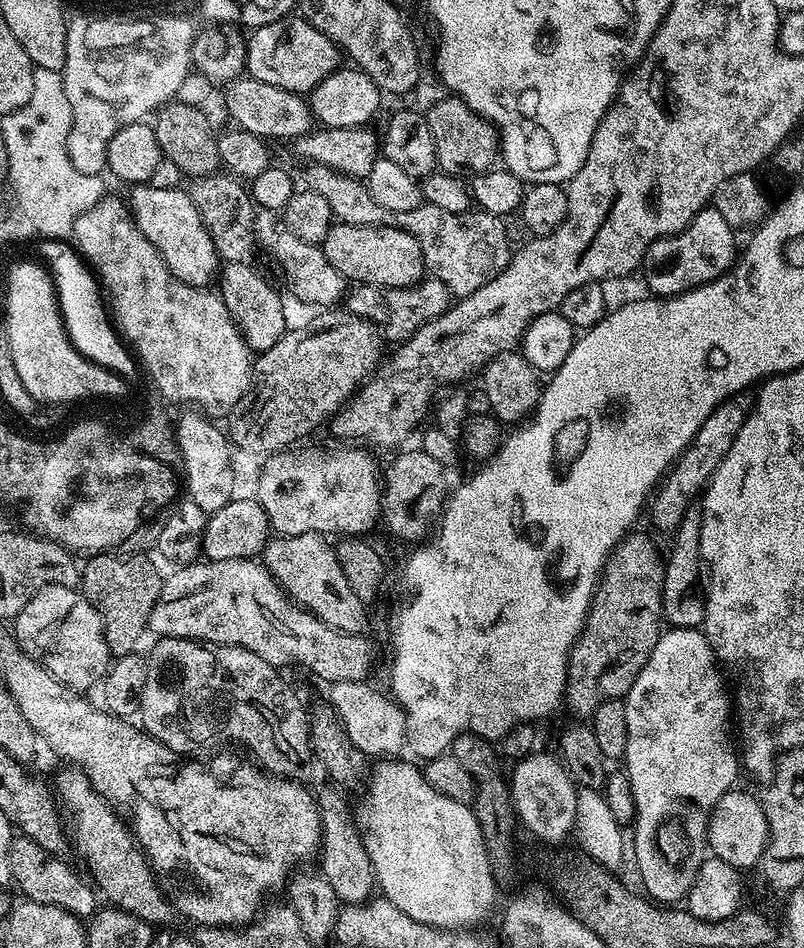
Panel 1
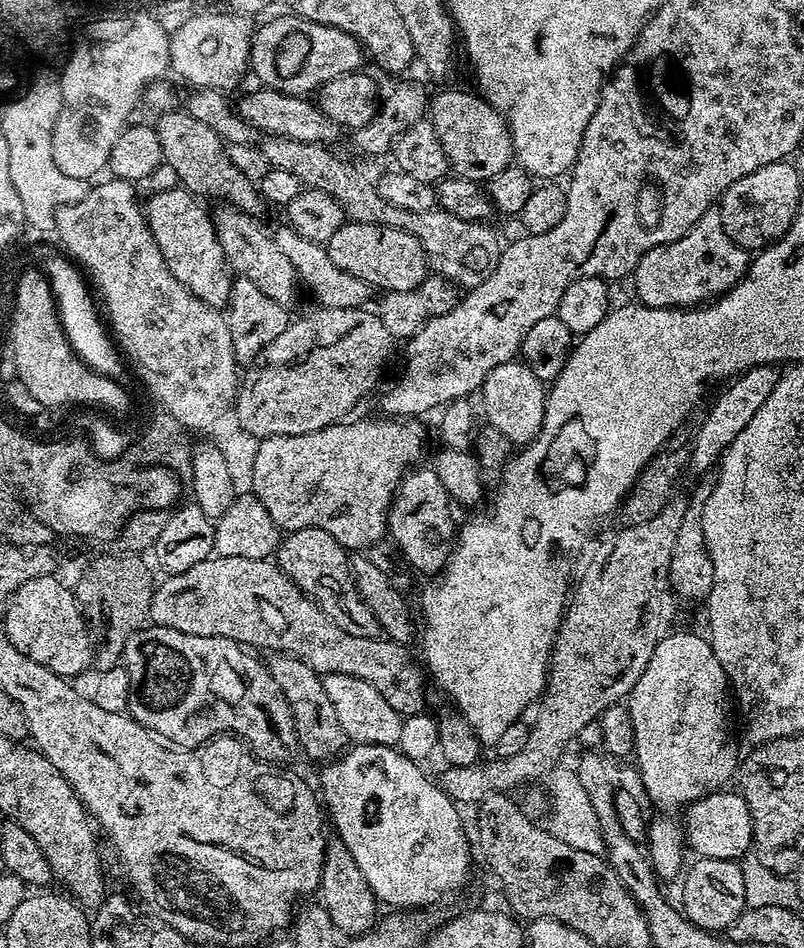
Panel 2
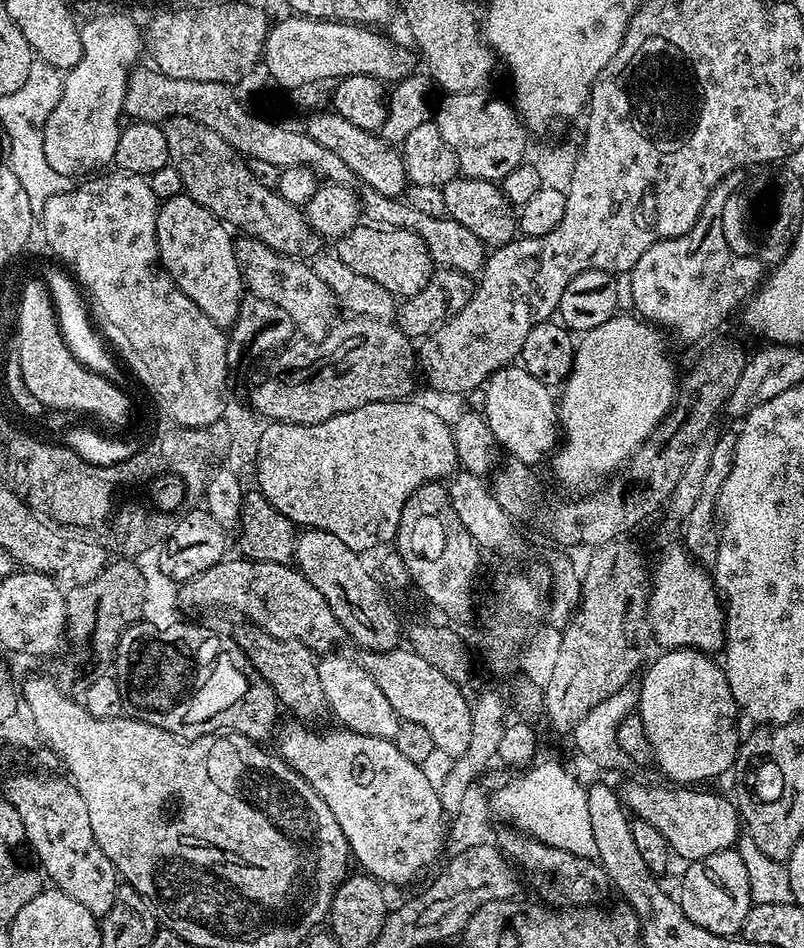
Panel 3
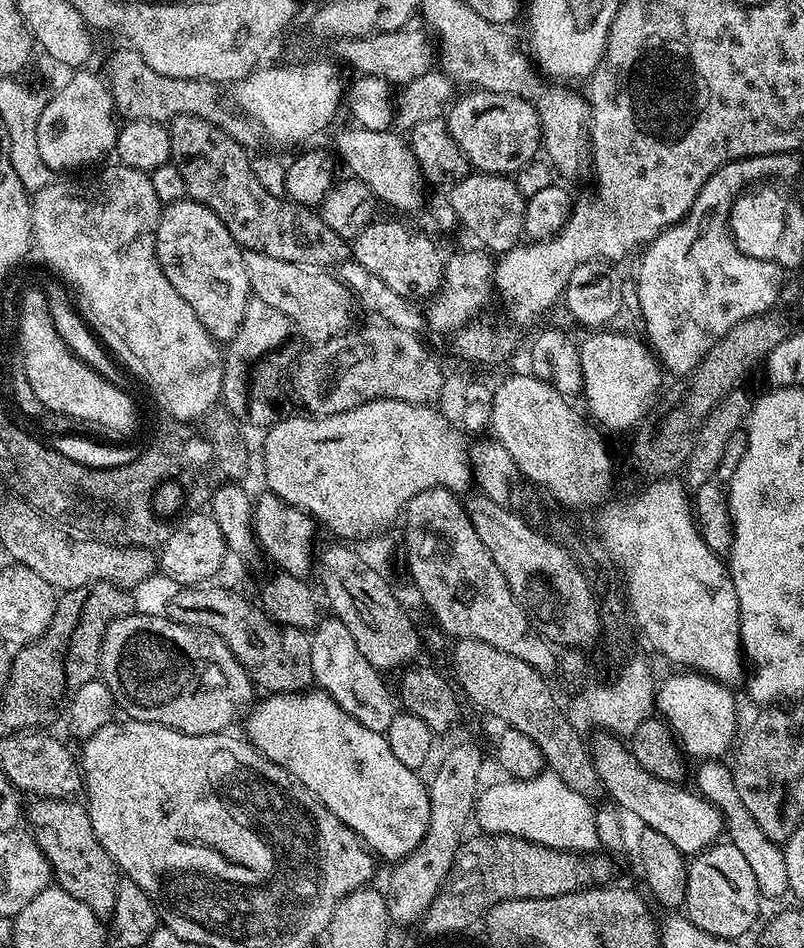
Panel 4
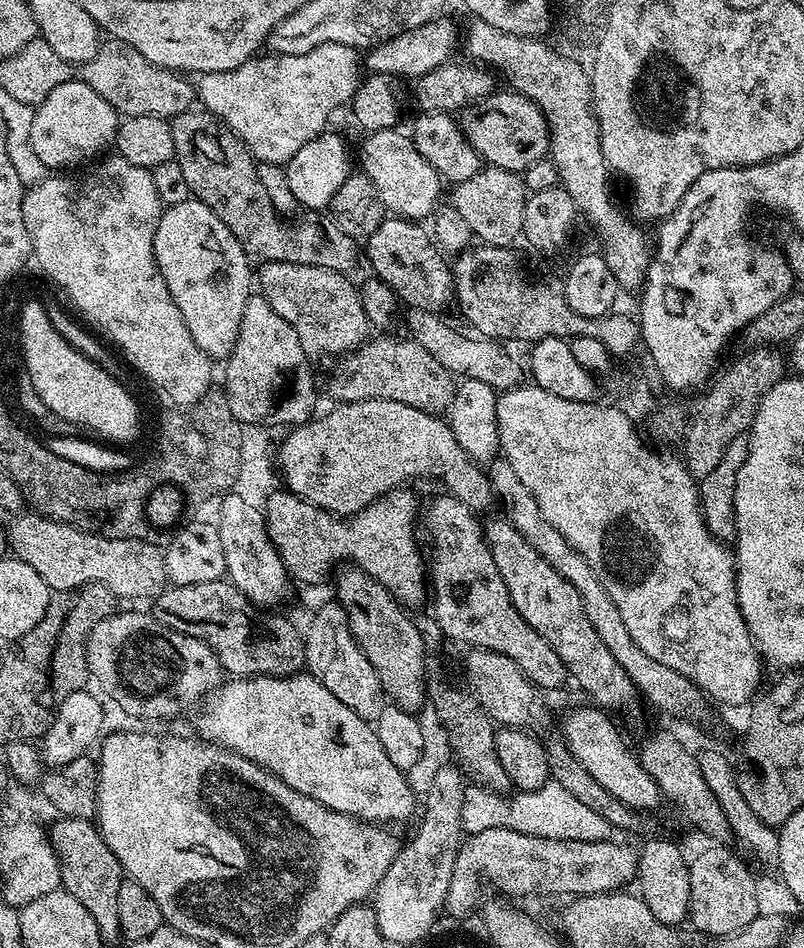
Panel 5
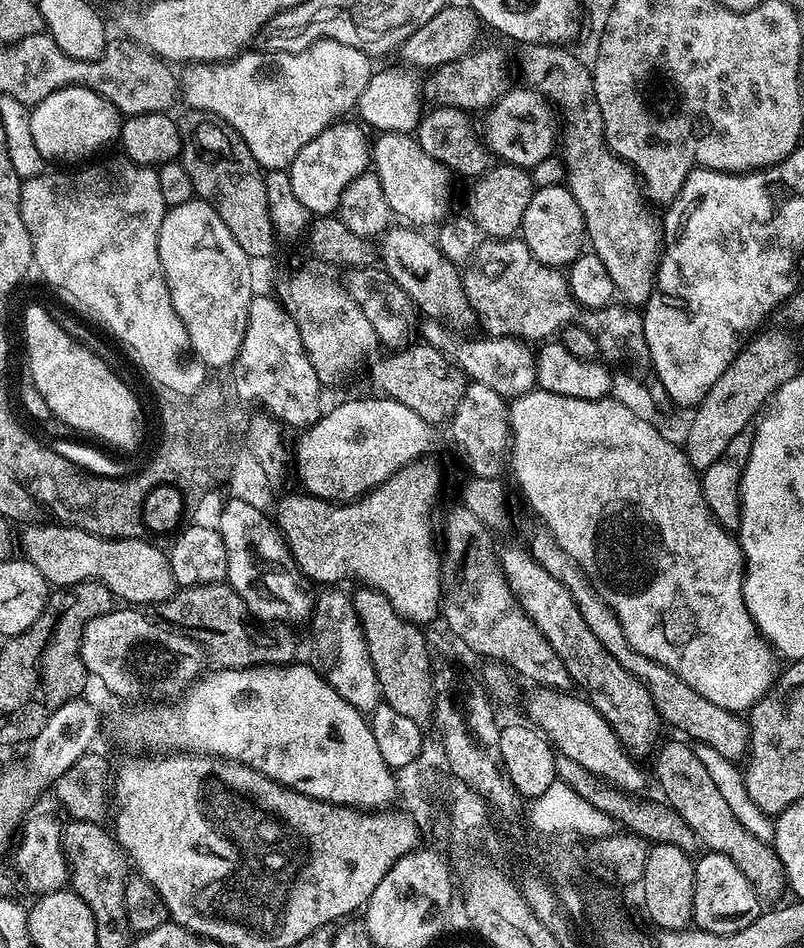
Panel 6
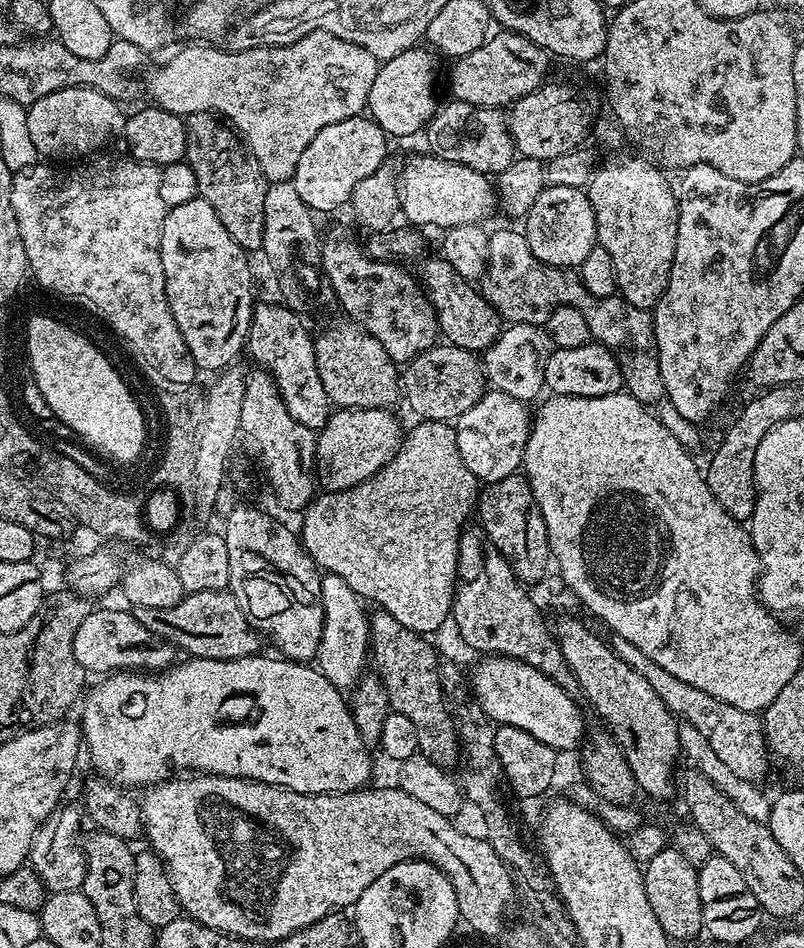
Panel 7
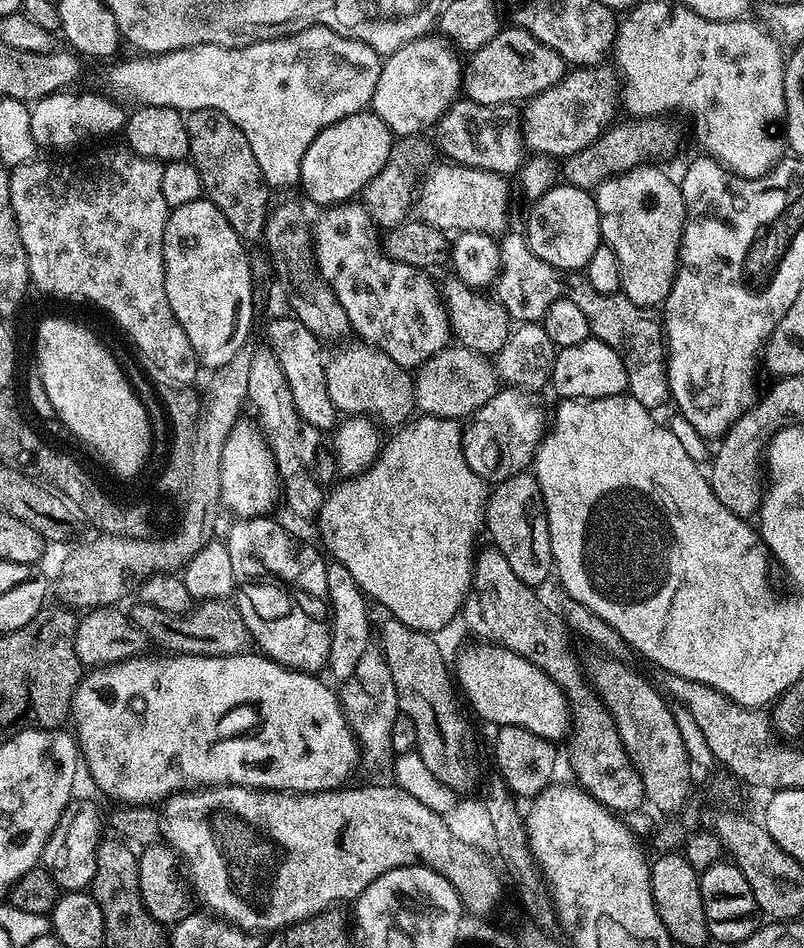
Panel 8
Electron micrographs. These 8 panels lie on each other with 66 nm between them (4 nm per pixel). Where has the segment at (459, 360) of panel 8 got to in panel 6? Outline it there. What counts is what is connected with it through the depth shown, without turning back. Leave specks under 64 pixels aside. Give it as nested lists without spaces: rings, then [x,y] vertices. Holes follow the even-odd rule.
[[[423,342],[413,343],[411,346],[393,351],[388,354],[385,360],[377,359],[376,366],[372,370],[372,380],[381,388],[383,395],[394,402],[402,402],[418,414],[427,424],[439,426],[440,423],[451,421],[455,414],[456,407],[462,401],[462,396],[466,387],[466,377],[461,368],[456,367],[455,363],[445,353],[434,350],[434,346]]]

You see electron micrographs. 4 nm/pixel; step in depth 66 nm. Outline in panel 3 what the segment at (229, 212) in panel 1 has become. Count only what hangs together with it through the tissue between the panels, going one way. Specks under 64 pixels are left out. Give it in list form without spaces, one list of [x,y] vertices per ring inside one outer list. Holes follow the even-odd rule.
[[[241,235],[235,245],[240,273],[244,275],[245,289],[266,302],[274,302],[274,306],[282,306],[282,310],[290,314],[291,327],[297,328],[300,331],[297,333],[303,339],[313,342],[320,340],[331,330],[333,324],[337,323],[336,296],[330,286],[326,286],[326,282],[318,278],[311,263],[295,256],[283,256],[281,252],[274,251],[270,246],[266,246],[266,242],[260,242],[253,236]]]

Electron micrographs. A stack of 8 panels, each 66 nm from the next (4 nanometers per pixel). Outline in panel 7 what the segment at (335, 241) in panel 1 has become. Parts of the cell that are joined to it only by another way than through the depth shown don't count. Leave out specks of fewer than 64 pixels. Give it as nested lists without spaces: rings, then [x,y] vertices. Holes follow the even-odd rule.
[[[443,258],[423,261],[424,269],[418,272],[418,279],[436,311],[436,327],[447,343],[458,346],[473,354],[482,354],[494,343],[502,331],[500,316],[485,300],[475,283],[463,280]]]

